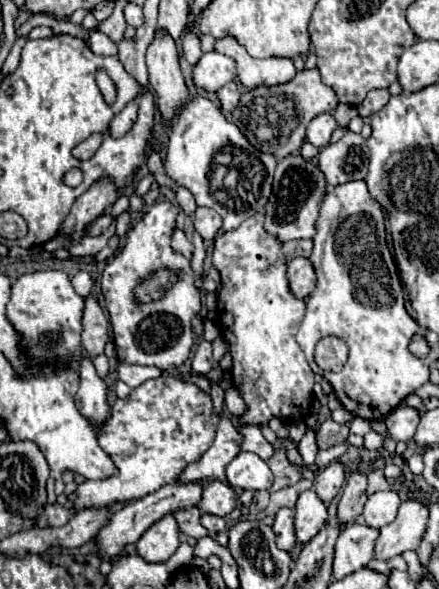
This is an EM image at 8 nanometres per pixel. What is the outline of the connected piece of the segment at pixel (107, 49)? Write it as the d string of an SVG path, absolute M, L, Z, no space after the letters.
M93 31L91 37L87 39L87 45L91 47L91 51L95 55L103 55L103 57L117 55L117 45L105 33L101 33L101 31Z

